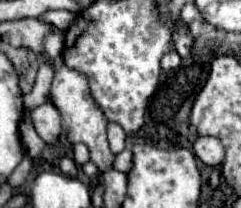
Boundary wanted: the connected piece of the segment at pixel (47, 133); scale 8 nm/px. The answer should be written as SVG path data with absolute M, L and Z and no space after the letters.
M47 100L43 106L35 108L31 112L31 118L33 118L33 124L35 124L35 130L39 132L39 136L47 142L47 144L55 144L59 134L63 132L61 128L61 116L57 112L57 108L53 108L53 104Z

